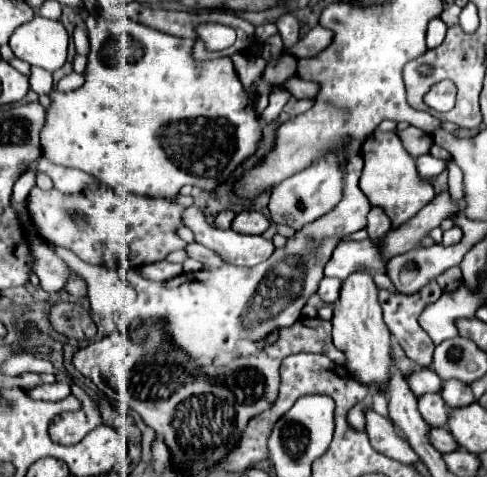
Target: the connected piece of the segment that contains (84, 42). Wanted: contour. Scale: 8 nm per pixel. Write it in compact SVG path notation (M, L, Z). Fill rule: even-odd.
M79 25L73 33L73 41L75 41L75 49L79 55L87 55L89 53L89 39L87 39L87 33L83 29L83 25Z

